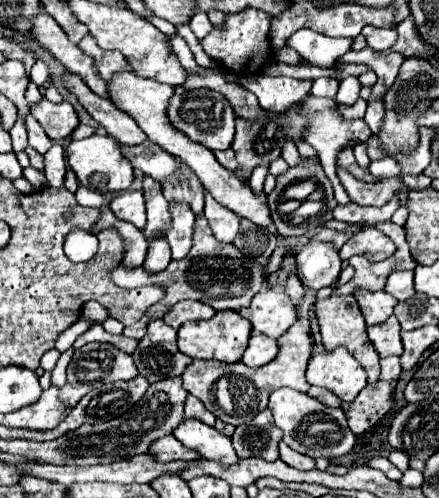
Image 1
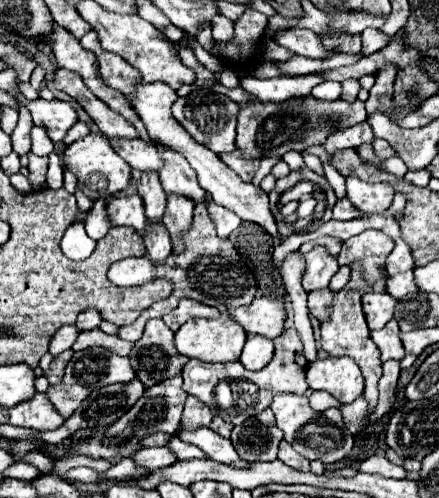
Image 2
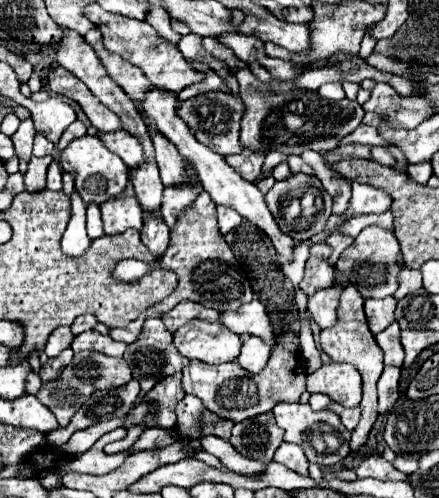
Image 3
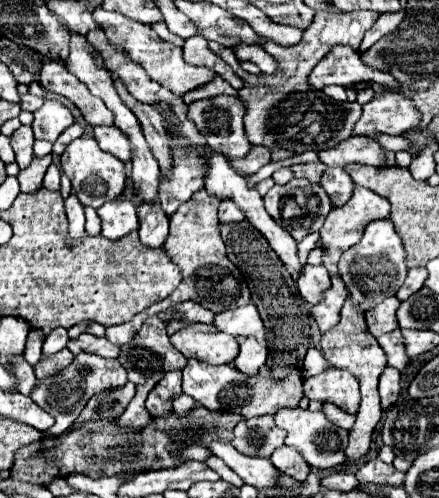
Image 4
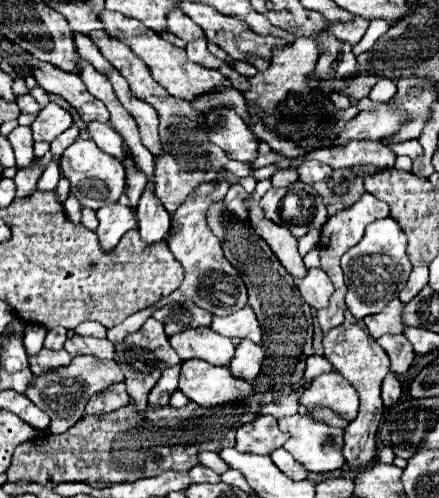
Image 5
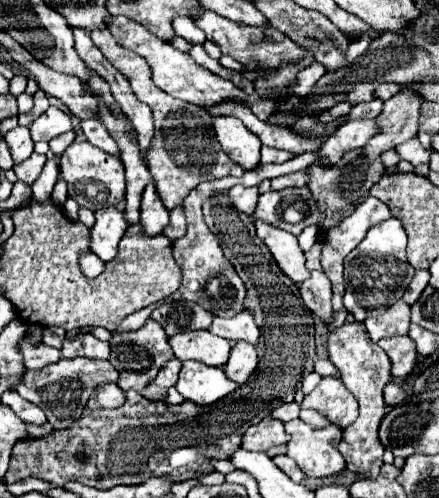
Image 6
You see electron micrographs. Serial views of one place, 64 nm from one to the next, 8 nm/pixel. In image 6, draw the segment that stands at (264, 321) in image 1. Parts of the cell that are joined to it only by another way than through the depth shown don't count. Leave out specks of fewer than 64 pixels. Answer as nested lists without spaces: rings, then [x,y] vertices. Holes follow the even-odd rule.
[[[242,310],[234,318],[218,318],[218,316],[214,316],[210,332],[216,334],[216,336],[226,338],[230,342],[246,340],[250,344],[256,344],[258,338],[260,338],[260,330],[254,324],[254,318],[250,316],[250,312],[246,312],[246,310]]]

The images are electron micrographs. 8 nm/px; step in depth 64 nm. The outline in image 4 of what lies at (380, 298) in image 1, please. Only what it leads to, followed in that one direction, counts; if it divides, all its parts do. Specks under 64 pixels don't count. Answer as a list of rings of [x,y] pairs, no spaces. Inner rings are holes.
[[[386,298],[382,304],[378,304],[372,312],[366,312],[366,324],[368,330],[374,338],[382,336],[384,332],[392,332],[398,328],[398,320],[396,320],[396,310],[400,306],[398,298]]]

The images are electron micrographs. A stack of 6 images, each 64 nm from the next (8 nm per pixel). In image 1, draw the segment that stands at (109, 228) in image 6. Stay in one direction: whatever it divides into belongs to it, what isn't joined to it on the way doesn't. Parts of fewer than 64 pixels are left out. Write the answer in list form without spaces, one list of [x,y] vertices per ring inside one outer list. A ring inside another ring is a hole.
[[[122,192],[110,202],[110,210],[118,220],[130,222],[136,228],[144,228],[146,224],[146,210],[144,210],[144,196],[142,192]]]

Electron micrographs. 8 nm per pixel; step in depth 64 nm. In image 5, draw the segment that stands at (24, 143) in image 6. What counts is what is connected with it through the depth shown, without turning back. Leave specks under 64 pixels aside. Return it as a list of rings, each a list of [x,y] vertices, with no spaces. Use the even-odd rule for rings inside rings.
[[[16,126],[10,134],[8,134],[8,142],[12,144],[14,148],[14,154],[16,154],[16,166],[18,168],[26,168],[30,166],[30,162],[34,160],[34,154],[32,154],[32,132],[28,126]]]

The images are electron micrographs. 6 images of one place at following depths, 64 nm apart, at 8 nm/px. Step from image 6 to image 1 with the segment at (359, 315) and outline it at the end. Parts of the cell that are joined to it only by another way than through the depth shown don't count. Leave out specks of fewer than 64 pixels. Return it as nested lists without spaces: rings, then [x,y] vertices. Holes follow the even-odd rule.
[[[370,226],[370,228],[364,228],[364,230],[356,232],[340,248],[340,258],[348,260],[350,256],[360,254],[360,256],[364,256],[370,262],[380,262],[380,260],[390,258],[394,254],[394,250],[396,250],[394,242],[388,236],[384,236],[380,230]]]

